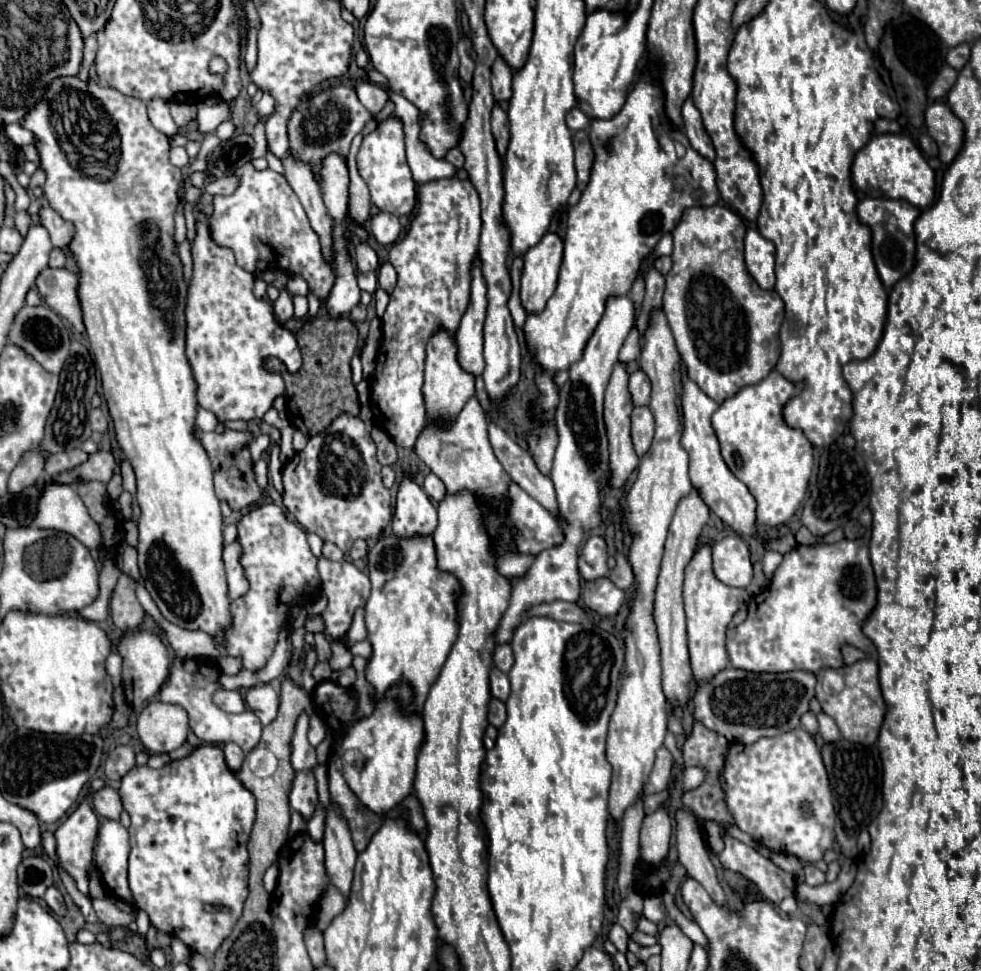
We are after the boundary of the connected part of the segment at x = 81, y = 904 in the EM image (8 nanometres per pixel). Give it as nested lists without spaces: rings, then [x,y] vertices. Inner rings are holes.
[[[58,867],[58,871],[60,871],[60,877],[62,877],[62,881],[64,881],[64,887],[66,887],[66,891],[68,891],[68,895],[72,897],[72,901],[76,903],[76,907],[82,911],[82,915],[84,915],[84,919],[88,921],[88,923],[96,923],[98,919],[96,919],[96,915],[94,915],[94,909],[92,909],[92,903],[90,903],[90,899],[86,897],[86,895],[82,895],[76,887],[74,887],[74,881]]]

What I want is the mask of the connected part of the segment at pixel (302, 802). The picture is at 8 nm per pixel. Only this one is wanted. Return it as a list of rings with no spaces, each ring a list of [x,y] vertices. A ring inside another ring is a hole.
[[[296,771],[288,797],[290,797],[290,807],[308,819],[318,803],[314,775],[310,771]]]

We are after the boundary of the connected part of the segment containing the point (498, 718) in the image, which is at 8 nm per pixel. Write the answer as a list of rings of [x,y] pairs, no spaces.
[[[490,699],[488,703],[488,723],[494,727],[502,727],[506,721],[506,707],[500,699]]]

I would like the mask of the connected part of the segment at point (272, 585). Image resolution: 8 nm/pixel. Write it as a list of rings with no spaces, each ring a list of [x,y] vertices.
[[[266,503],[260,509],[252,509],[248,515],[244,515],[238,521],[238,537],[240,543],[244,547],[242,559],[240,563],[244,565],[246,577],[250,581],[250,591],[246,595],[242,595],[240,599],[232,601],[230,611],[232,611],[232,627],[228,629],[228,637],[226,637],[226,653],[234,655],[234,657],[242,657],[244,669],[262,669],[266,659],[272,655],[276,639],[278,639],[278,631],[282,625],[286,625],[290,607],[296,603],[296,597],[302,595],[304,599],[314,599],[320,593],[320,575],[316,569],[318,559],[312,555],[308,541],[306,541],[306,531],[294,523],[292,519],[288,519],[286,511],[274,503]]]

